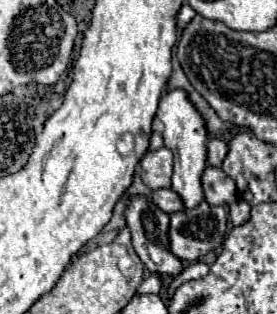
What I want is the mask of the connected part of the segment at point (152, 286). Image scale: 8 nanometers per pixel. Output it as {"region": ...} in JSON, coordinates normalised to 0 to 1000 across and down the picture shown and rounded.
{"region":[[[567,879],[567,885],[523,885],[495,930],[531,936],[531,930],[581,930],[581,924],[588,924],[588,892],[581,892],[581,879]]]}

